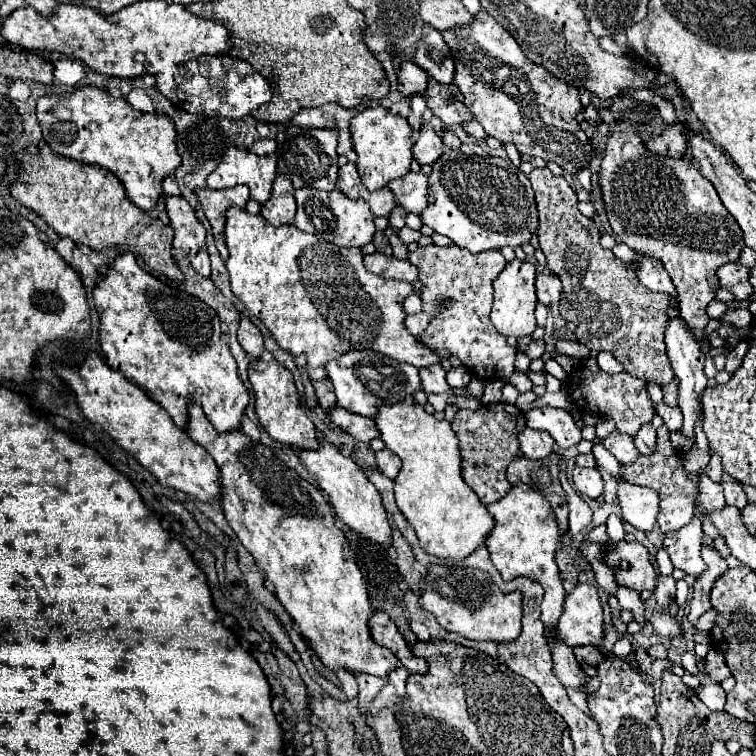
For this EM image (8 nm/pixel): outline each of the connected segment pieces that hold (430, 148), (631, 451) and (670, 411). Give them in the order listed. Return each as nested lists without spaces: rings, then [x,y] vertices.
[[[422,123],[418,139],[412,147],[412,155],[418,159],[420,165],[432,165],[442,155],[442,139],[434,133],[430,123]]]
[[[620,431],[610,433],[610,435],[602,441],[602,445],[604,445],[620,463],[632,463],[632,461],[636,461],[636,457],[640,455],[640,453],[636,451],[634,439],[632,439],[630,435],[620,433]]]
[[[660,401],[660,403],[656,403],[656,413],[664,419],[664,423],[668,425],[670,431],[678,431],[682,427],[682,415],[680,415],[678,407],[672,407],[672,405],[666,405],[664,401]]]

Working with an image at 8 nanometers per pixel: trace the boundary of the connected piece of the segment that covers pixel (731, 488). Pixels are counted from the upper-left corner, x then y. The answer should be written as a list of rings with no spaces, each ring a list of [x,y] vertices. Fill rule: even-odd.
[[[728,481],[728,483],[722,483],[724,487],[724,495],[726,495],[726,503],[736,507],[736,509],[744,509],[748,505],[746,501],[746,493],[742,489],[742,485],[738,481]]]

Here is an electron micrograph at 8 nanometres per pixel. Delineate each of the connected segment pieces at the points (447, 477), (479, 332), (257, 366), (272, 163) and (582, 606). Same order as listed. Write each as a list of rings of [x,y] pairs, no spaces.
[[[412,395],[392,407],[380,407],[380,415],[374,419],[376,429],[380,431],[380,439],[386,443],[390,451],[394,451],[402,459],[402,467],[398,477],[394,479],[394,495],[396,505],[408,523],[416,529],[420,539],[420,547],[438,557],[446,559],[462,559],[470,555],[478,545],[484,543],[484,537],[492,531],[492,515],[486,511],[486,505],[478,499],[478,495],[464,483],[460,475],[460,449],[458,437],[452,431],[446,419],[438,421],[432,413],[428,413],[422,405],[418,405]]]
[[[456,245],[438,247],[418,247],[410,253],[410,263],[414,263],[420,271],[418,279],[424,285],[420,299],[422,309],[426,313],[432,313],[440,301],[442,295],[450,297],[450,311],[436,315],[424,335],[420,337],[422,343],[428,343],[432,349],[446,349],[450,355],[458,357],[472,375],[488,381],[488,379],[500,379],[510,377],[514,373],[514,355],[516,349],[506,343],[506,337],[496,331],[496,327],[490,321],[490,309],[492,309],[492,281],[496,275],[504,269],[506,259],[500,251],[482,251],[482,253],[470,253]]]
[[[262,357],[252,359],[250,365],[248,365],[248,379],[250,379],[252,391],[254,391],[254,399],[256,399],[258,421],[272,439],[276,439],[284,445],[296,447],[296,449],[318,447],[318,437],[316,437],[316,431],[314,431],[314,423],[308,419],[308,415],[300,407],[294,377],[282,363],[278,363],[276,359],[266,361]]]
[[[228,147],[224,159],[208,175],[206,183],[210,189],[228,189],[236,185],[248,185],[250,197],[258,203],[270,199],[272,181],[276,177],[276,155],[254,155],[248,149]]]
[[[578,583],[574,591],[566,595],[564,611],[558,619],[558,635],[570,647],[602,645],[602,603],[598,597],[598,589],[594,585]]]

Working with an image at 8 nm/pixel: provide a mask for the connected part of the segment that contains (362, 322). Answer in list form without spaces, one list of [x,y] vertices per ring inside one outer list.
[[[230,207],[226,211],[224,235],[226,247],[230,251],[226,269],[230,273],[232,293],[254,317],[258,317],[268,327],[284,351],[290,351],[292,355],[306,353],[308,375],[312,381],[326,379],[324,363],[352,349],[372,349],[388,355],[390,359],[412,363],[418,369],[440,363],[440,357],[434,351],[422,347],[422,343],[404,327],[406,313],[402,311],[402,301],[412,293],[412,285],[368,273],[362,265],[364,255],[360,249],[344,249],[332,243],[324,243],[322,239],[316,239],[316,235],[300,231],[296,225],[274,227],[262,215],[252,215],[240,207]]]

